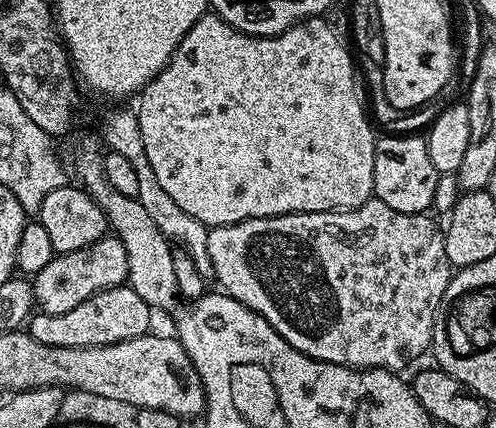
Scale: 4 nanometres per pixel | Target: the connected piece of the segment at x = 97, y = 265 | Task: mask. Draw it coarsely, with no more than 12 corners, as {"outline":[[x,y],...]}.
{"outline":[[111,233],[33,277],[38,310],[69,309],[124,286],[129,257]]}

